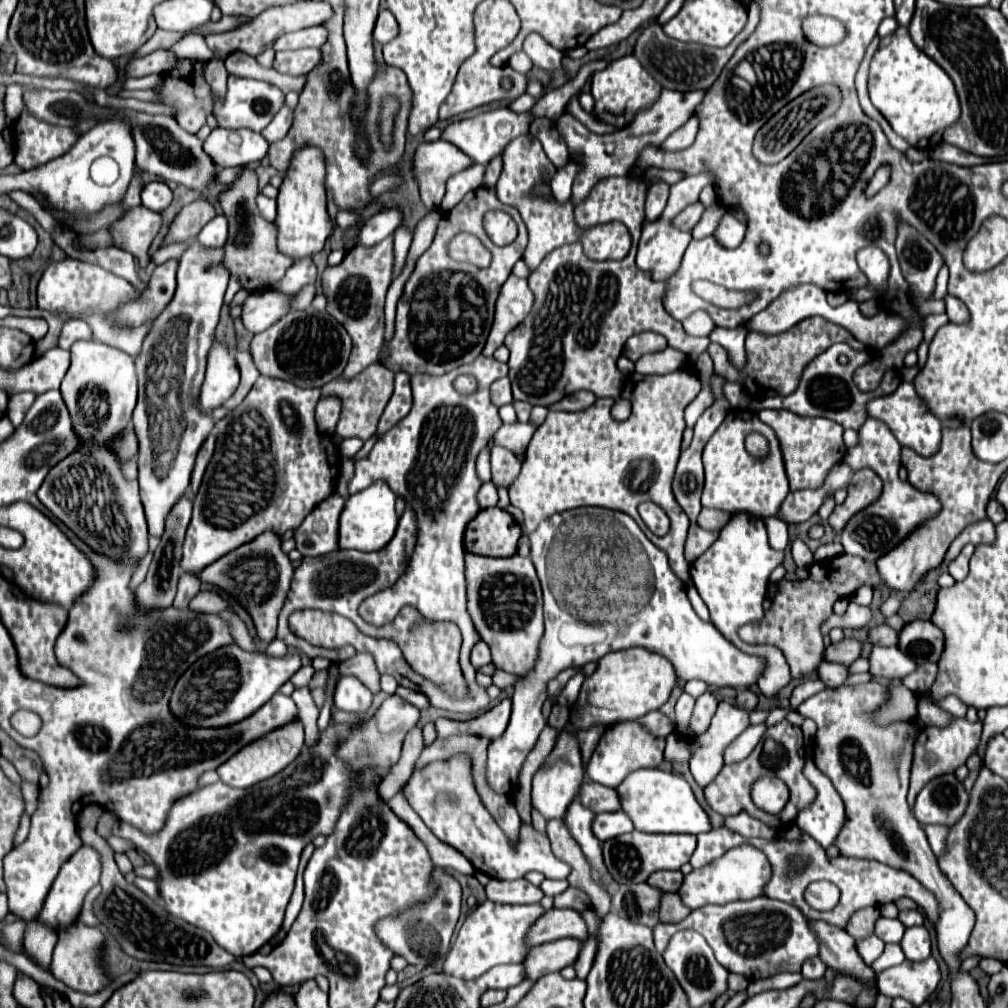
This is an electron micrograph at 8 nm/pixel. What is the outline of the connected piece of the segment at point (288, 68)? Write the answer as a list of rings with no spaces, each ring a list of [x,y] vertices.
[[[318,48],[276,52],[274,70],[282,72],[282,74],[290,74],[290,76],[306,76],[320,62],[322,62],[322,50],[318,50]]]

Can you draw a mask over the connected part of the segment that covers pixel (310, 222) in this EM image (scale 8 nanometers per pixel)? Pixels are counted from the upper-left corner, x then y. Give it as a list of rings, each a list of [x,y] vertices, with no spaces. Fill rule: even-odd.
[[[314,146],[302,148],[298,154],[294,154],[292,164],[286,172],[286,178],[280,186],[280,194],[276,198],[278,202],[278,216],[276,216],[276,228],[278,228],[278,250],[292,260],[302,260],[306,256],[314,256],[324,248],[326,238],[330,236],[334,224],[326,212],[326,190],[324,190],[324,160],[322,152]]]

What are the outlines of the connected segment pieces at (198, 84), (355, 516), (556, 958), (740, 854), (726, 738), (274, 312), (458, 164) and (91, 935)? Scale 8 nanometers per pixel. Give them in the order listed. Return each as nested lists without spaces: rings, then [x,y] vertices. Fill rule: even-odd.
[[[182,60],[180,70],[166,74],[162,86],[156,88],[156,92],[164,96],[164,102],[178,108],[176,120],[190,134],[196,134],[206,124],[206,114],[212,110],[210,86],[206,84],[202,70],[202,62]],[[180,74],[186,78],[180,78]]]
[[[374,482],[366,490],[350,496],[340,516],[340,532],[338,532],[340,548],[354,548],[364,552],[384,548],[392,540],[398,524],[398,514],[394,504],[396,504],[396,494],[384,482]]]
[[[560,938],[554,942],[534,946],[524,962],[526,978],[538,980],[544,974],[560,972],[562,968],[572,966],[580,950],[582,950],[582,942],[576,938]]]
[[[736,846],[728,850],[718,860],[706,864],[706,868],[692,870],[686,878],[682,888],[678,890],[682,902],[688,908],[700,908],[706,904],[728,904],[732,900],[752,900],[764,894],[764,886],[770,880],[770,864],[766,856],[754,846]]]
[[[726,702],[718,704],[712,724],[700,736],[690,742],[690,772],[694,780],[704,788],[708,786],[724,766],[726,746],[750,726],[748,712],[732,708]]]
[[[274,290],[266,292],[252,292],[244,300],[244,312],[242,322],[250,332],[262,332],[276,324],[282,316],[290,312],[292,298]]]
[[[446,140],[422,142],[414,156],[422,204],[428,210],[438,210],[444,198],[446,180],[470,164],[472,160]]]
[[[76,922],[72,924],[72,928],[66,928],[58,934],[58,944],[54,948],[50,972],[56,980],[64,982],[70,990],[84,992],[84,994],[98,994],[114,982],[104,962],[104,948],[106,948],[106,938],[100,930]]]

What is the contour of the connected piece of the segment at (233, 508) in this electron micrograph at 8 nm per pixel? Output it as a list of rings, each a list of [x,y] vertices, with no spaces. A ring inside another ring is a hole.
[[[260,376],[246,400],[234,408],[226,418],[216,422],[218,442],[216,452],[208,464],[202,486],[194,498],[194,514],[186,532],[180,570],[198,574],[202,568],[222,558],[230,550],[244,542],[254,540],[264,530],[284,534],[290,528],[298,528],[306,514],[310,514],[324,498],[334,492],[334,484],[340,474],[340,452],[328,436],[318,434],[314,408],[320,400],[318,388],[298,388],[296,384],[280,378]],[[250,430],[264,430],[262,434],[250,434]]]

